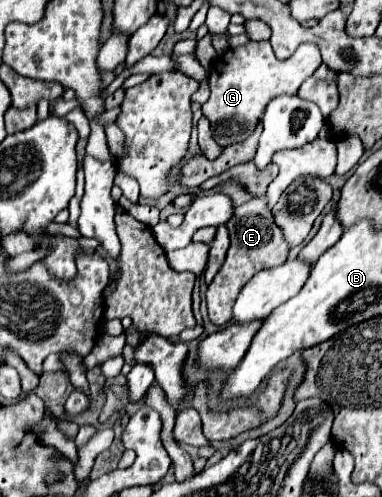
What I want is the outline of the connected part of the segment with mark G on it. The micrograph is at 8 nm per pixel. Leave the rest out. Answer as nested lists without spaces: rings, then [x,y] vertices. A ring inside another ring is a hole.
[[[267,40],[229,48],[223,56],[215,60],[211,68],[211,98],[203,104],[203,114],[211,122],[215,142],[219,142],[219,146],[243,142],[255,130],[267,104],[281,94],[295,96],[299,86],[317,70],[319,64],[321,54],[315,44],[301,44],[287,60],[275,58],[271,42]]]

